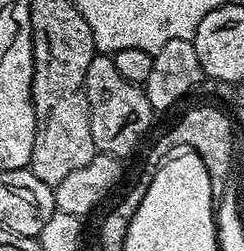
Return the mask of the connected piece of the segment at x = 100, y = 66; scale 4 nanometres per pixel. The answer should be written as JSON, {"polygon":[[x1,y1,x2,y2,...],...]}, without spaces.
{"polygon":[[96,54,88,62,88,74,84,74,84,90,88,98,92,142,103,156,124,157,134,140,147,131,153,122,155,112,148,102,145,91,139,85,128,82,116,71,113,55]]}

